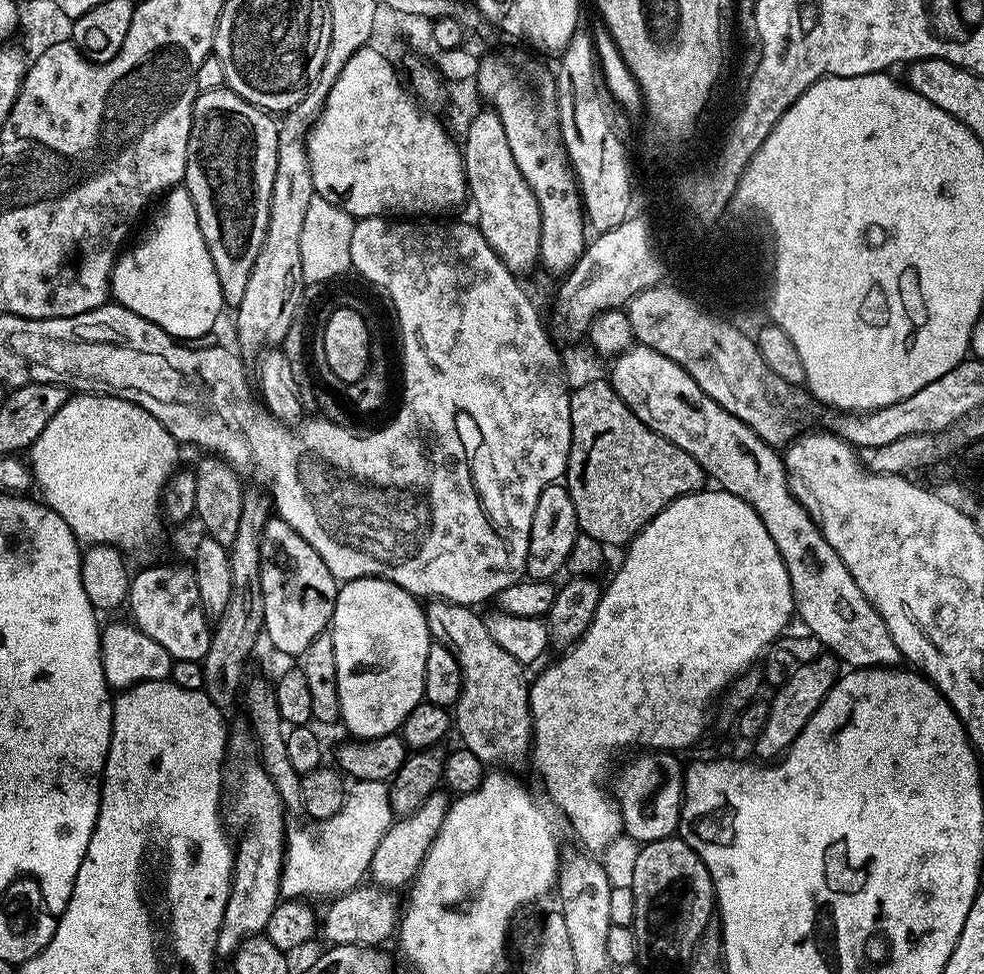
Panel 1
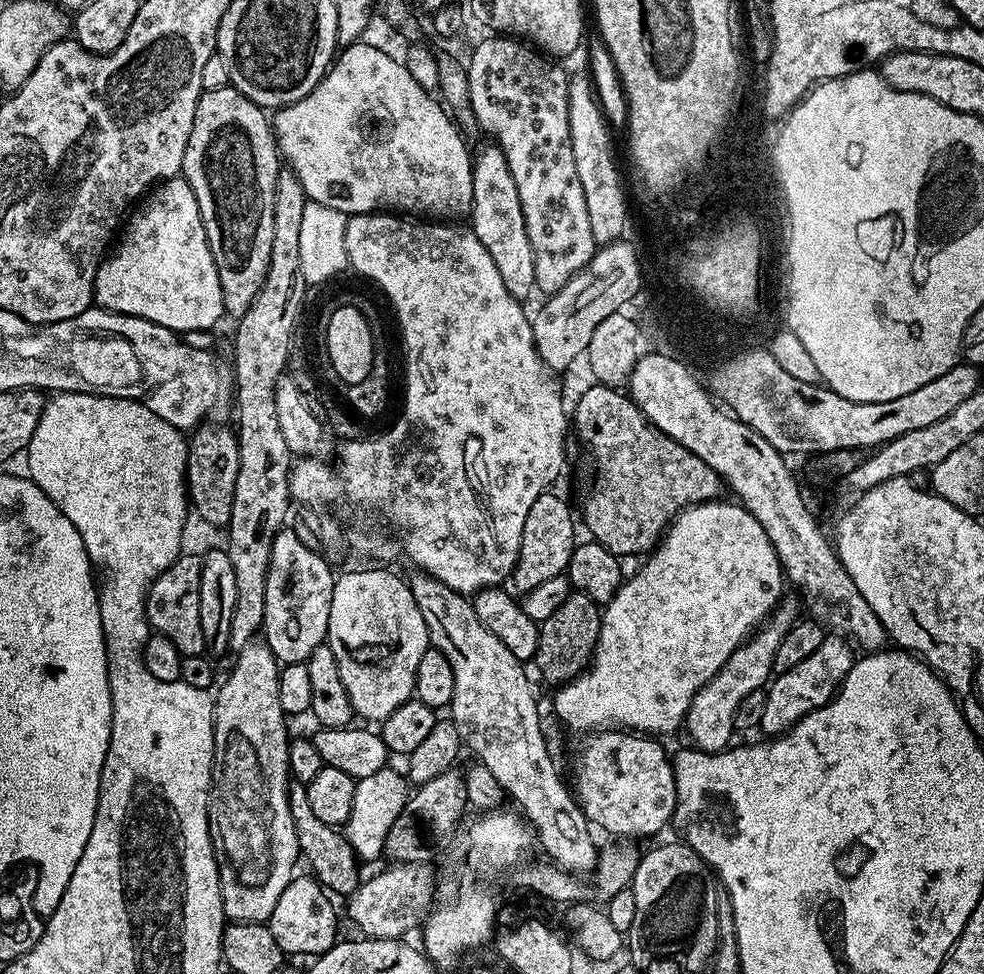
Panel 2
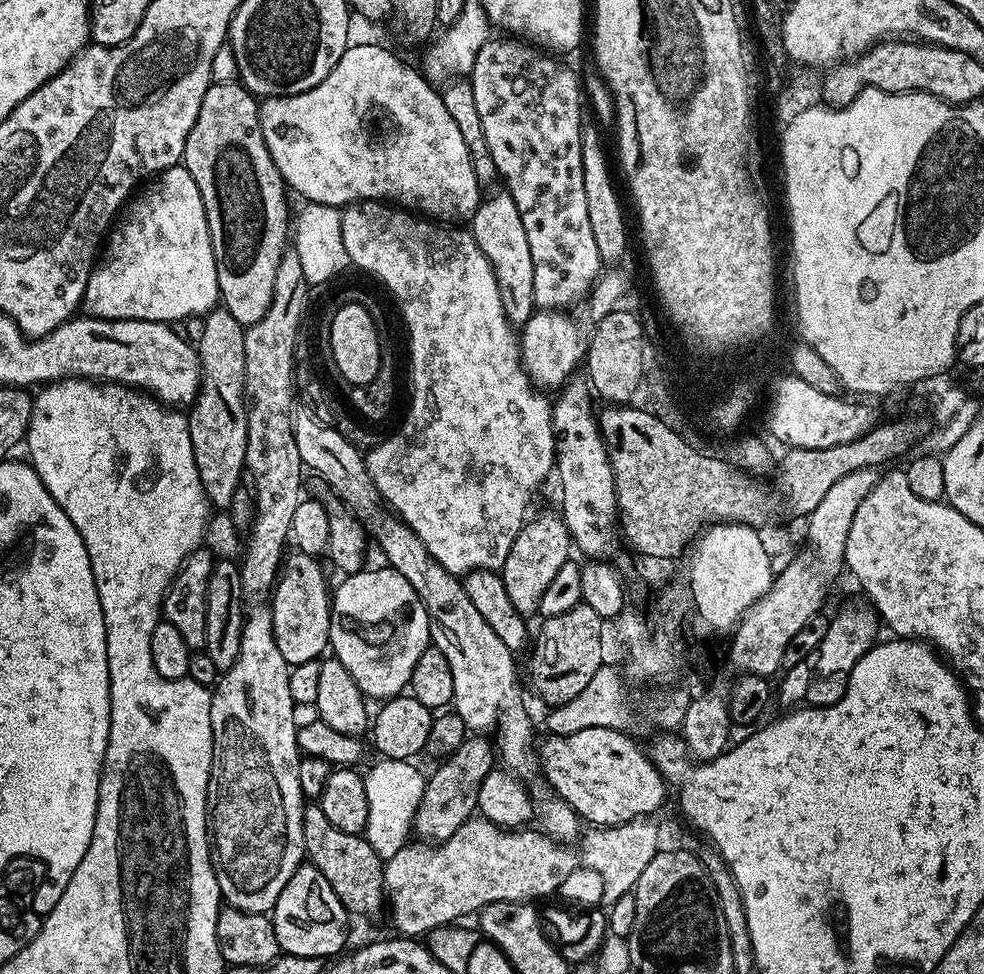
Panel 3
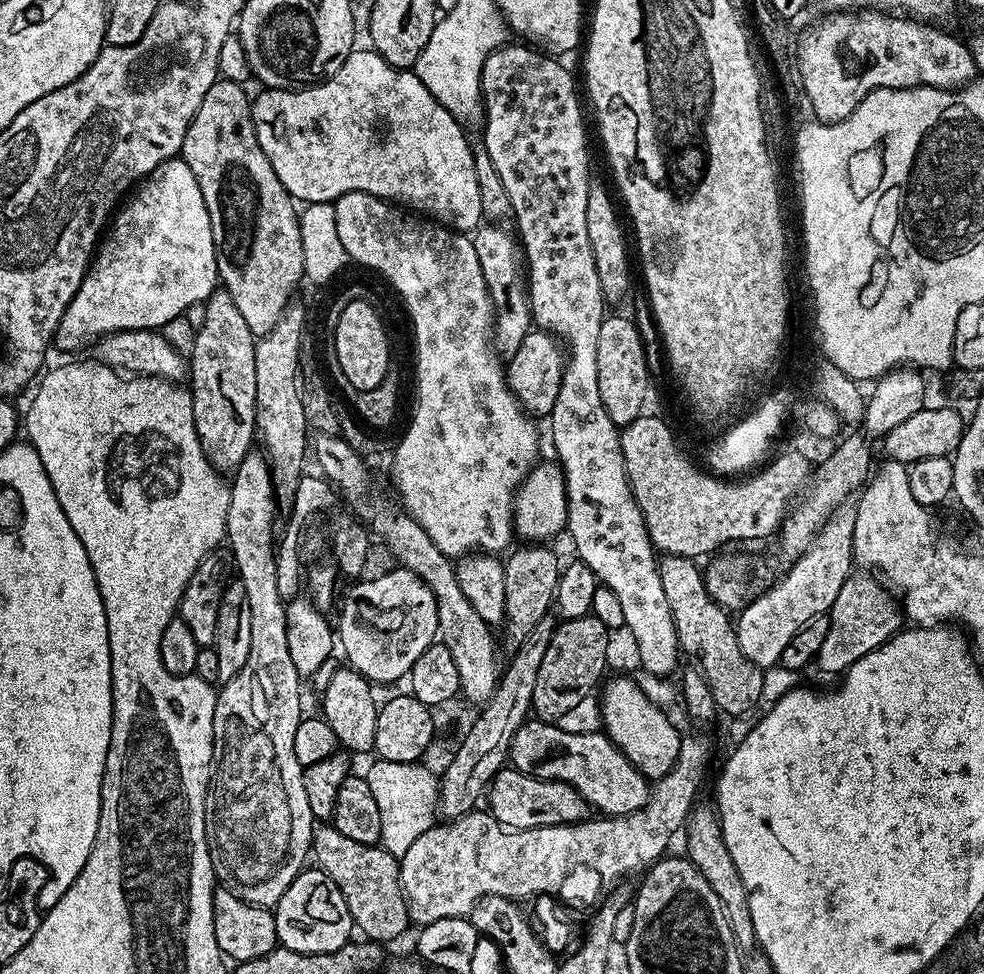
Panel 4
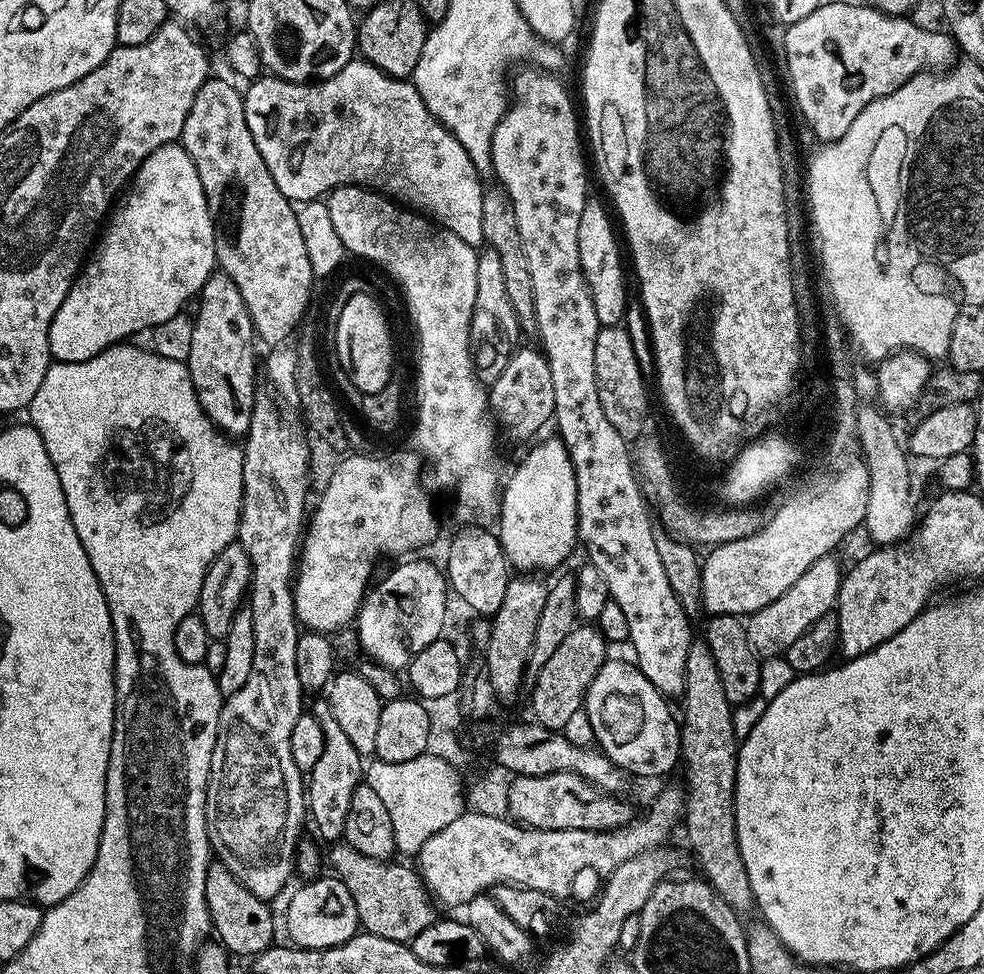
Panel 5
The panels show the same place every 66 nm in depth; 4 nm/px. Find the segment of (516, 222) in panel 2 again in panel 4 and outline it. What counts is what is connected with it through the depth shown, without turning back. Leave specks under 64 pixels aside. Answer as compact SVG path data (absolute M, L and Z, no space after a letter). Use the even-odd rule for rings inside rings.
M485 223L471 233L474 254L478 254L478 266L482 266L482 278L486 282L488 297L492 303L490 343L497 353L513 356L522 346L522 338L533 327L532 305L528 303L526 272L522 267L519 243L514 242L495 223Z

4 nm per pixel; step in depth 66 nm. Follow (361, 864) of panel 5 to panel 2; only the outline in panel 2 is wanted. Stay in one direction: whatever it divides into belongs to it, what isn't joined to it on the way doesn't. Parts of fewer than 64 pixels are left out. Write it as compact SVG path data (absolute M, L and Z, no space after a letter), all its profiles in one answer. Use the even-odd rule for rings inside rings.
M289 783L288 797L290 798L290 814L296 820L300 856L308 859L308 864L312 867L311 875L319 880L329 893L337 897L340 895L341 898L351 896L361 883L362 875L360 876L359 870L356 869L358 857L347 835L339 827L322 822L322 818L314 818L314 810L310 810L308 790L305 785Z

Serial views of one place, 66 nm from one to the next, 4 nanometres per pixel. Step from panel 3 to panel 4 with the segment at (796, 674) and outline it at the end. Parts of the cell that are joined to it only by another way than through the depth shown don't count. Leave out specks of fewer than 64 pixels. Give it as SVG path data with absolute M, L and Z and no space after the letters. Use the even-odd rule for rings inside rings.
M850 575L842 583L842 588L834 600L828 616L826 639L823 640L822 650L818 650L815 659L815 663L820 664L824 672L847 672L850 665L858 662L858 658L870 654L870 650L882 646L891 636L901 631L901 605L875 575L864 575L868 576Z

